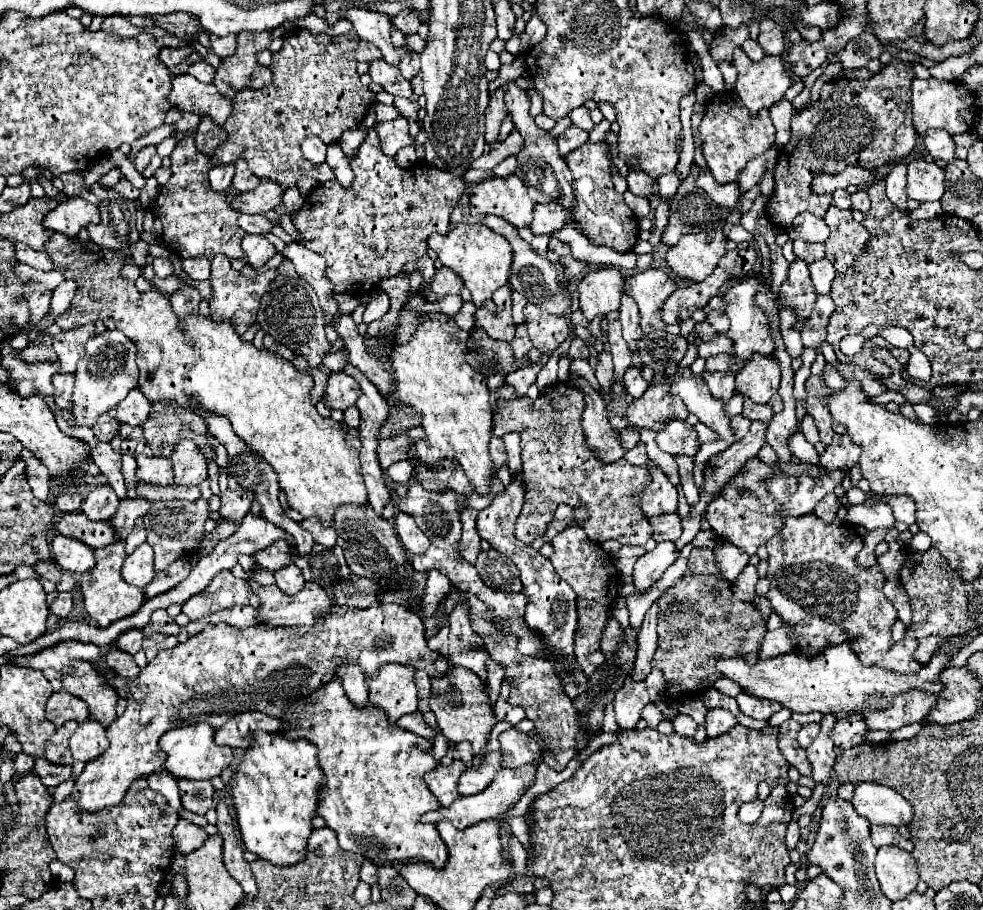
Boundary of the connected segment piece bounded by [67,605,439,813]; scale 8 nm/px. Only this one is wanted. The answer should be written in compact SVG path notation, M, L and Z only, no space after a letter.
M371 605L369 609L355 609L355 607L333 607L325 617L315 623L313 627L249 627L249 629L237 629L227 623L219 625L207 625L199 635L189 637L187 643L179 643L173 649L161 651L143 671L139 671L137 679L121 679L119 675L113 675L113 671L103 673L107 677L107 683L111 683L121 697L125 697L127 711L115 719L107 727L107 739L109 749L85 765L85 771L75 779L73 793L67 797L67 801L75 801L79 811L101 811L109 809L125 797L129 785L139 779L147 777L165 765L165 753L159 747L159 737L175 727L191 725L191 723L209 723L211 727L221 727L233 715L241 715L245 711L263 711L269 715L283 715L289 711L291 705L297 701L303 701L305 695L311 695L313 691L321 689L325 683L329 683L337 671L337 667L345 661L361 665L367 679L377 677L377 671L385 663L401 663L411 665L415 669L425 669L429 677L439 677L439 673L433 669L433 661L439 653L429 651L427 639L425 639L425 625L419 619L417 613L399 607L399 605Z

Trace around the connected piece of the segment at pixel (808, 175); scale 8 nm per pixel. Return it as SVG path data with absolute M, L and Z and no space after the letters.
M893 59L879 75L871 79L833 79L821 89L821 101L813 103L797 111L791 119L791 141L779 149L777 165L775 165L775 193L767 205L767 217L773 221L775 227L787 229L791 221L803 213L811 211L817 217L823 217L831 205L831 195L811 195L811 179L815 173L829 171L839 173L847 165L875 169L887 161L897 161L907 157L917 141L917 133L911 121L911 79L913 79L911 65L903 65L901 61Z

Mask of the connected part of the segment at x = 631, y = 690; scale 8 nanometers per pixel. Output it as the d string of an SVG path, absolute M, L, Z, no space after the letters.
M631 673L625 675L623 687L615 693L615 715L623 729L633 729L639 721L641 711L651 703L645 681L635 679Z

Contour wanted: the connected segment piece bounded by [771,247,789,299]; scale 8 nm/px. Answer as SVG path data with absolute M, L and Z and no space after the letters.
M777 248L777 257L774 262L772 262L772 282L773 285L771 287L773 294L775 295L776 299L779 299L779 287L787 278L787 272L789 268L789 263L783 258L781 253L781 248Z

